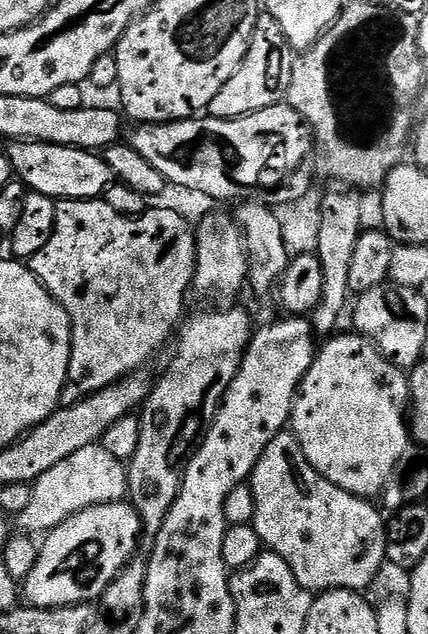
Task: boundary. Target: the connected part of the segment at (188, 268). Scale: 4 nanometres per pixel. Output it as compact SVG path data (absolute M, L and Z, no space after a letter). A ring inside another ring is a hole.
M102 198L99 200L60 200L56 205L54 235L50 237L50 242L46 242L46 246L42 246L42 250L38 250L38 254L34 254L34 258L30 261L30 267L45 290L64 307L72 323L72 349L68 363L68 381L65 382L60 395L61 405L67 406L77 404L79 400L85 400L87 396L93 396L98 390L102 390L106 386L117 384L124 376L130 376L133 372L141 371L147 365L144 363L168 339L170 339L169 341L173 339L174 333L185 315L184 299L188 296L188 288L190 292L196 278L196 234L193 225L191 223L188 225L187 218L172 208L152 206L140 216L123 216L118 214L118 210L113 210Z

